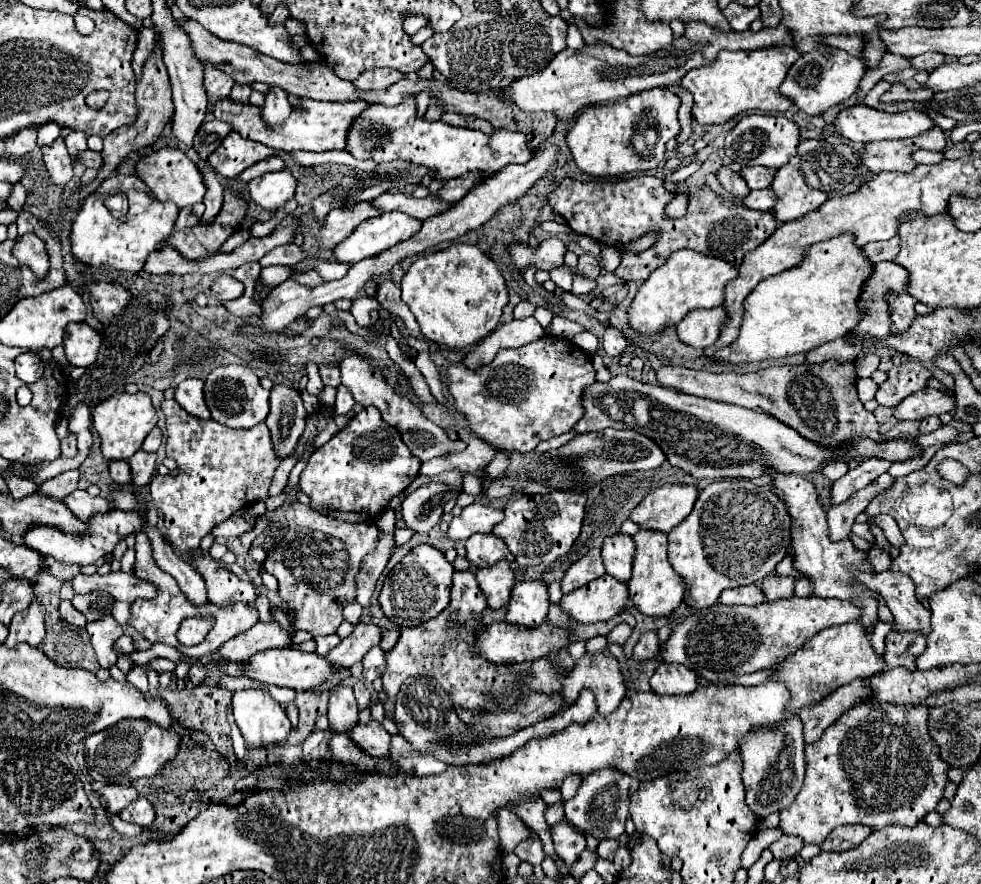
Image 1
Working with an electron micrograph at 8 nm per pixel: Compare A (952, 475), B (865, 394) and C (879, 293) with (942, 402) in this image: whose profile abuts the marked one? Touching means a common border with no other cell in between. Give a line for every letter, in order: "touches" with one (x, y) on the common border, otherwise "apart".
A: apart
B: apart
C: apart

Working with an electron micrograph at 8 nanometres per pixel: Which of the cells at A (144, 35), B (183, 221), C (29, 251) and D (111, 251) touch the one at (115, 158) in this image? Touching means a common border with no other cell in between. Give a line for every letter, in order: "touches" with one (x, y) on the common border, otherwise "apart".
A: touches (145, 58)
B: apart
C: apart
D: touches (93, 192)

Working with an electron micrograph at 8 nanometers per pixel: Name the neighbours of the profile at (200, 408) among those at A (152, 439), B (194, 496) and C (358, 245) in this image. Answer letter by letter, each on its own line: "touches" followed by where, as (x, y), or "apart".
A: apart
B: touches (188, 411)
C: apart

